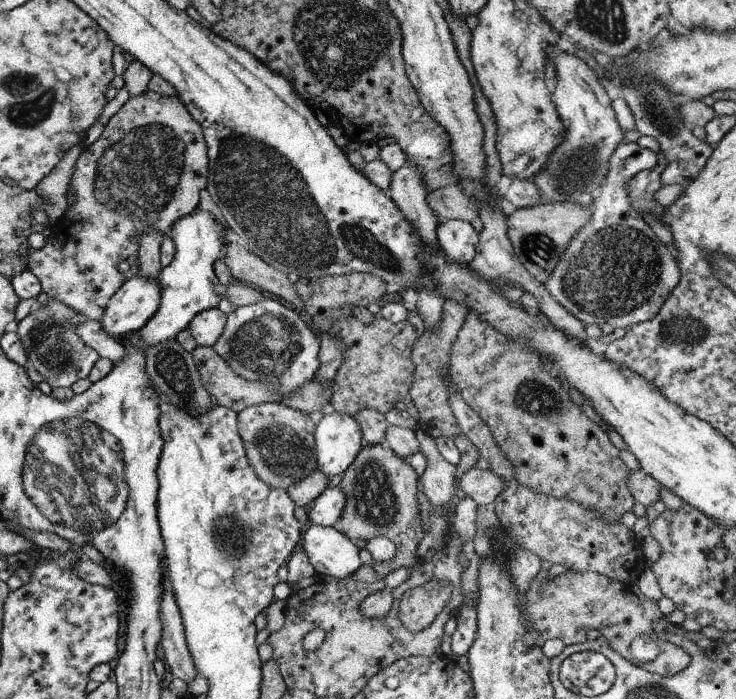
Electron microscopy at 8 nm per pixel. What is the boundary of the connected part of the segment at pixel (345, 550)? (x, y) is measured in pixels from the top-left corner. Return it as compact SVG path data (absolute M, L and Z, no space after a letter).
M310 525L303 536L300 536L300 546L308 556L309 564L314 568L315 575L330 576L333 581L343 581L361 566L361 560L357 555L359 549L353 545L341 531L337 532L332 527Z

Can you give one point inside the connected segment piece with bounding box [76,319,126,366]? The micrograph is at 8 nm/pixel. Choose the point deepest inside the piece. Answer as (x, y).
(91, 332)

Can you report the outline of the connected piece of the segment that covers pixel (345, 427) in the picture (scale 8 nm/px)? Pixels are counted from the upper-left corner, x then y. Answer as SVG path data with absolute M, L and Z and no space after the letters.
M326 410L313 436L317 470L329 478L343 473L363 446L360 424L339 411Z

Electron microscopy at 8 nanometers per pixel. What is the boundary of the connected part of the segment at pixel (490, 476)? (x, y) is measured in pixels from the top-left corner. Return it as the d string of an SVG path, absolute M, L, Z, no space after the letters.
M471 467L458 478L458 488L477 505L490 507L503 487L504 482L489 469L480 470Z

